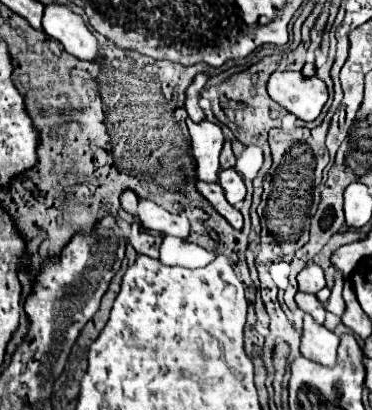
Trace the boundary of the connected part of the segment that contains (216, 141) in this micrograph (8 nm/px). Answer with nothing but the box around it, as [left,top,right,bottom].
[187,120,225,182]

